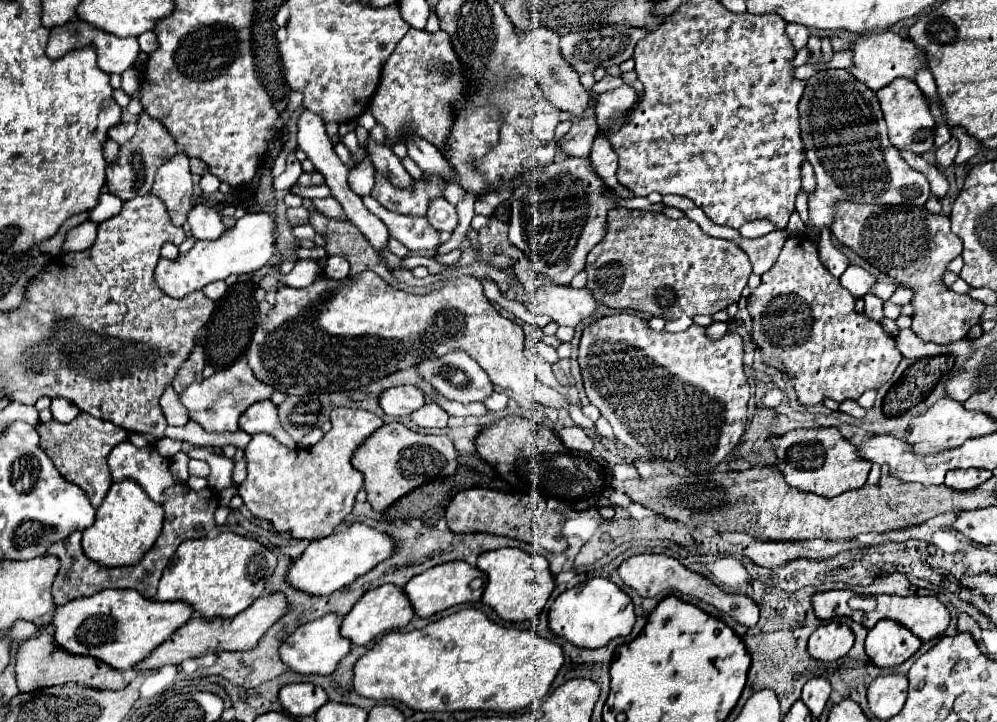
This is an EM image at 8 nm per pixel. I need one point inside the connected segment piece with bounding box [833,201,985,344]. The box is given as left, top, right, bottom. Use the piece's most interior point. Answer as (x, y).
(909, 244)

